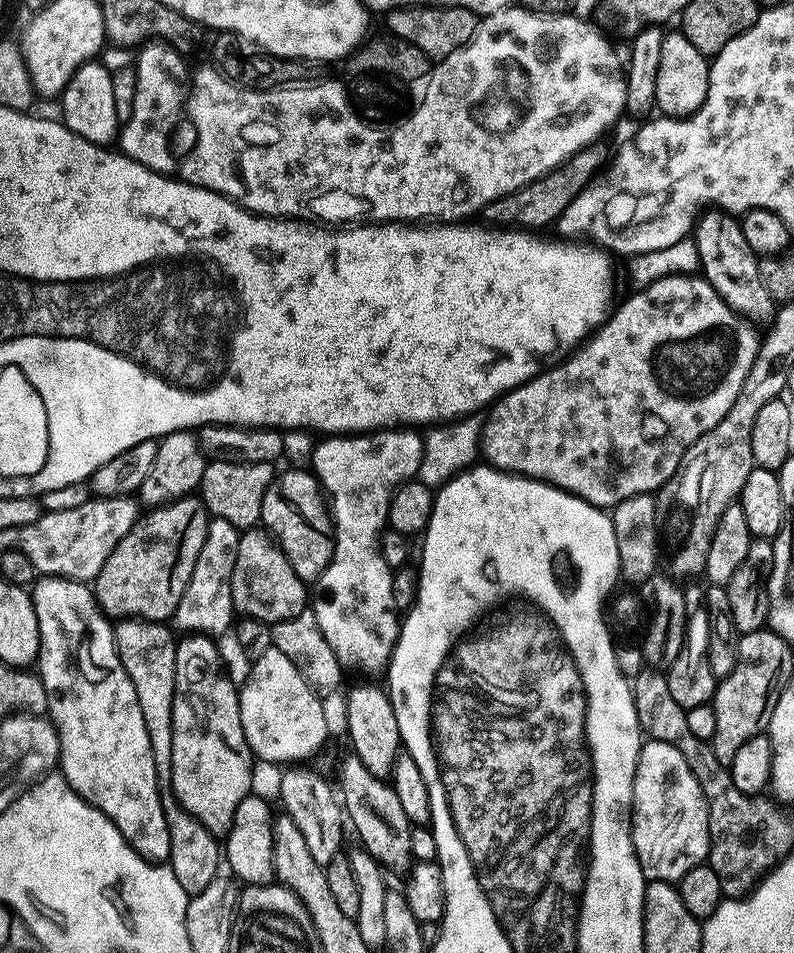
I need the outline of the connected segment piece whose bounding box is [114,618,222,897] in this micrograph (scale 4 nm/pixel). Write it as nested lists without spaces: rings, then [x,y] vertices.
[[[124,618],[115,625],[116,649],[120,655],[130,682],[134,682],[134,694],[138,694],[138,706],[142,706],[142,718],[146,722],[146,734],[150,734],[150,750],[154,754],[156,777],[162,798],[162,810],[166,814],[166,826],[170,826],[170,854],[167,863],[174,870],[174,878],[186,890],[189,897],[197,896],[216,880],[222,868],[222,848],[194,814],[190,814],[178,802],[172,789],[172,751],[174,750],[174,658],[177,633],[167,623],[158,620]]]

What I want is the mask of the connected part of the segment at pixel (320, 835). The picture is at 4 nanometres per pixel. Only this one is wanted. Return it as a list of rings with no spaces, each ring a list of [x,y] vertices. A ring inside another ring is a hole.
[[[288,766],[280,776],[280,800],[284,803],[283,811],[294,818],[294,826],[302,830],[302,838],[310,849],[314,862],[327,864],[341,855],[340,842],[346,832],[346,820],[342,815],[342,804],[337,793],[316,772],[304,768],[308,766]]]

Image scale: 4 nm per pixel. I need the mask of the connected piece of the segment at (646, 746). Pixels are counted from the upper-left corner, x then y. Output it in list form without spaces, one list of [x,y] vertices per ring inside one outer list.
[[[648,738],[640,745],[638,766],[634,770],[632,841],[645,881],[678,882],[688,871],[694,870],[694,866],[707,861],[708,848],[712,845],[708,803],[702,794],[702,786],[698,786],[698,778],[690,774],[690,766],[686,766],[686,758],[682,758],[682,750],[674,750],[670,742]]]

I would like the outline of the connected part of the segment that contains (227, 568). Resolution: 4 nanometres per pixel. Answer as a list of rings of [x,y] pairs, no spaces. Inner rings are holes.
[[[209,519],[206,542],[202,542],[202,554],[198,554],[198,562],[194,562],[190,586],[186,586],[186,594],[182,594],[182,602],[178,602],[176,607],[174,624],[181,633],[220,638],[228,627],[228,631],[233,627],[232,579],[234,562],[238,559],[240,533],[241,529],[230,526],[230,522]]]

